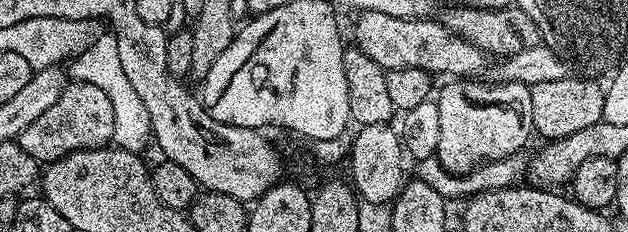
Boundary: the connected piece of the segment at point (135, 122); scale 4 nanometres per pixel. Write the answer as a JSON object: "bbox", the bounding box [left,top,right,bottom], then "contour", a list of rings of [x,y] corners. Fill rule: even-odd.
{"bbox":[70,32,152,154],"contour":[[[111,32],[97,33],[91,44],[81,54],[77,54],[71,59],[70,74],[75,81],[94,84],[98,88],[102,88],[102,92],[106,92],[106,96],[110,96],[110,105],[114,107],[112,142],[119,149],[129,150],[131,154],[140,154],[143,151],[143,146],[150,142],[152,133],[150,116],[147,115],[142,100],[135,94],[133,85],[126,80],[126,75],[122,72],[121,61],[118,60],[116,35]]]}

